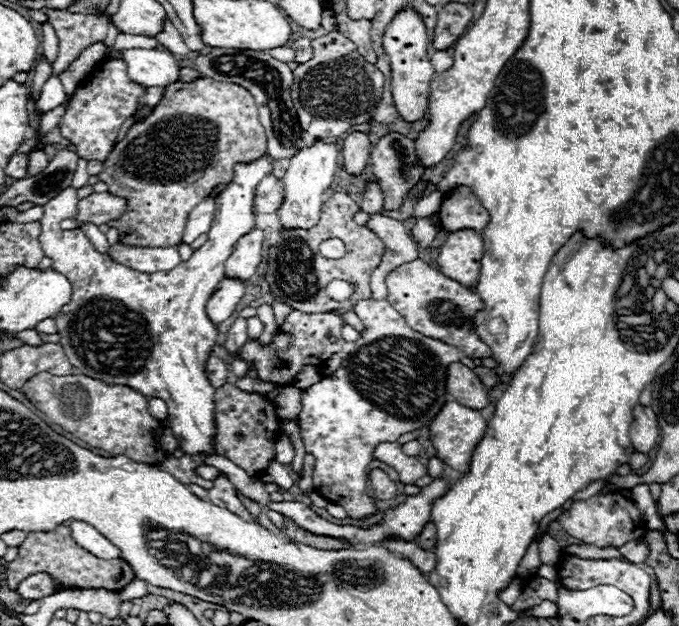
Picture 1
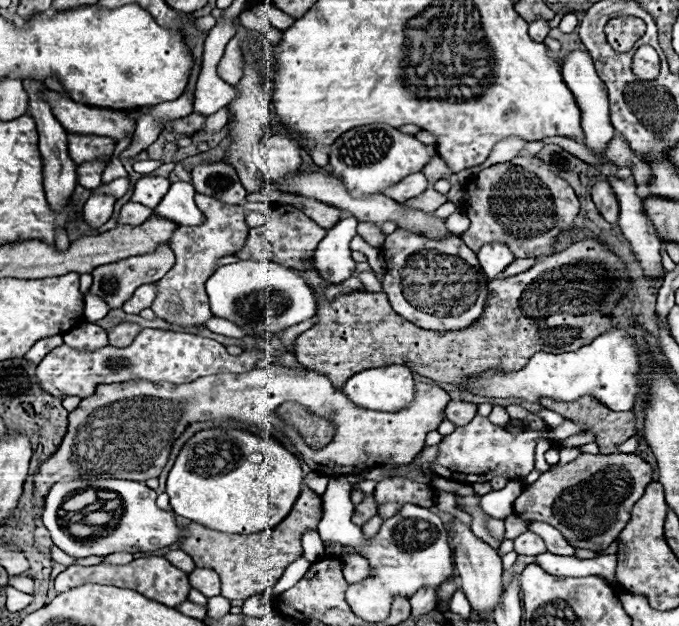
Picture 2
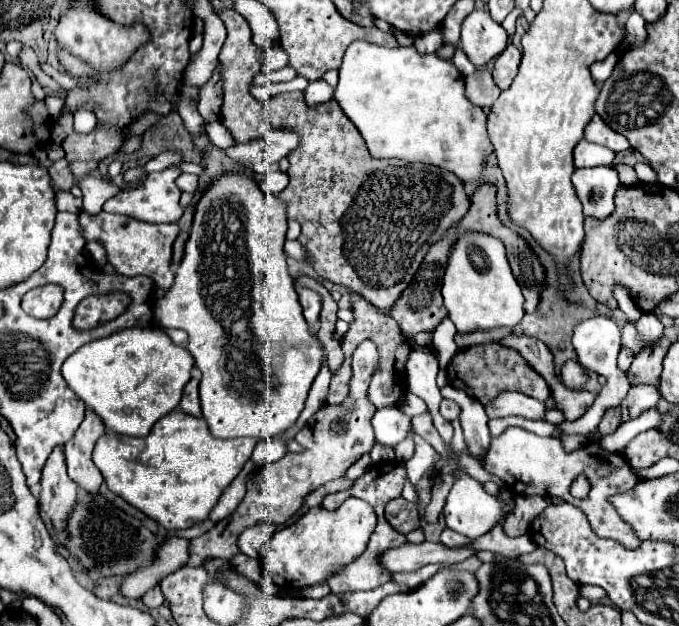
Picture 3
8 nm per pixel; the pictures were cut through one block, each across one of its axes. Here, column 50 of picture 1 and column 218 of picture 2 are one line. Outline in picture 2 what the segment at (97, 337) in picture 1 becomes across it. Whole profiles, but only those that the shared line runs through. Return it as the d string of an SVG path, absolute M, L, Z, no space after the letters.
M196 192L195 203L206 216L202 226L180 226L176 228L170 248L176 254L176 264L172 270L156 282L156 300L152 302L152 310L156 318L164 318L172 326L180 328L204 328L204 322L212 318L208 296L204 290L204 282L216 272L216 260L236 254L248 238L248 226L244 208L238 204L224 204L214 196L206 196Z

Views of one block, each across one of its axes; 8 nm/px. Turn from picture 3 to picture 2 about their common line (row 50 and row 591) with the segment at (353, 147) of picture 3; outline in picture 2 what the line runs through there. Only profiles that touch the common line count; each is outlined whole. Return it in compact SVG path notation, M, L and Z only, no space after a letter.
M302 486L302 492L288 514L288 518L270 530L260 534L226 534L210 530L202 524L188 524L184 528L186 536L182 538L182 550L192 556L198 568L212 568L220 576L222 596L230 600L246 600L256 596L278 582L282 572L298 558L302 558L302 536L308 528L318 528L324 516L322 498L316 496L308 486Z

